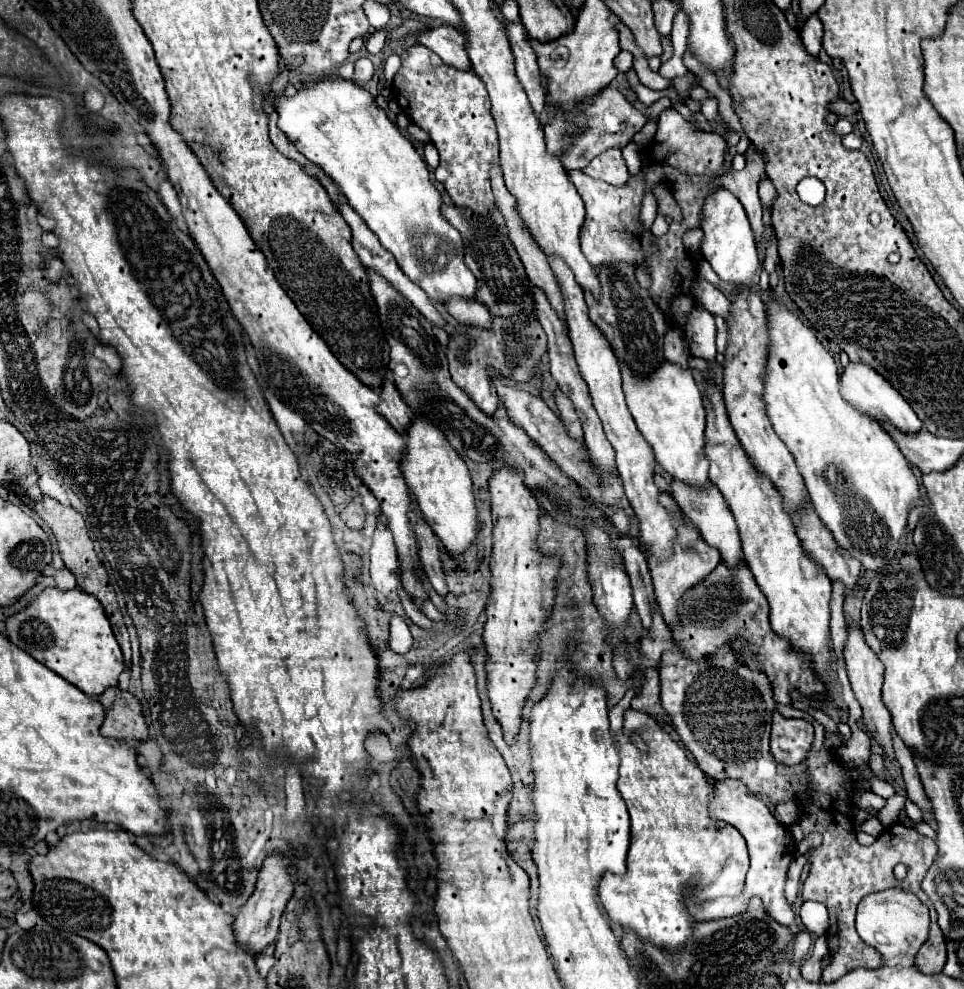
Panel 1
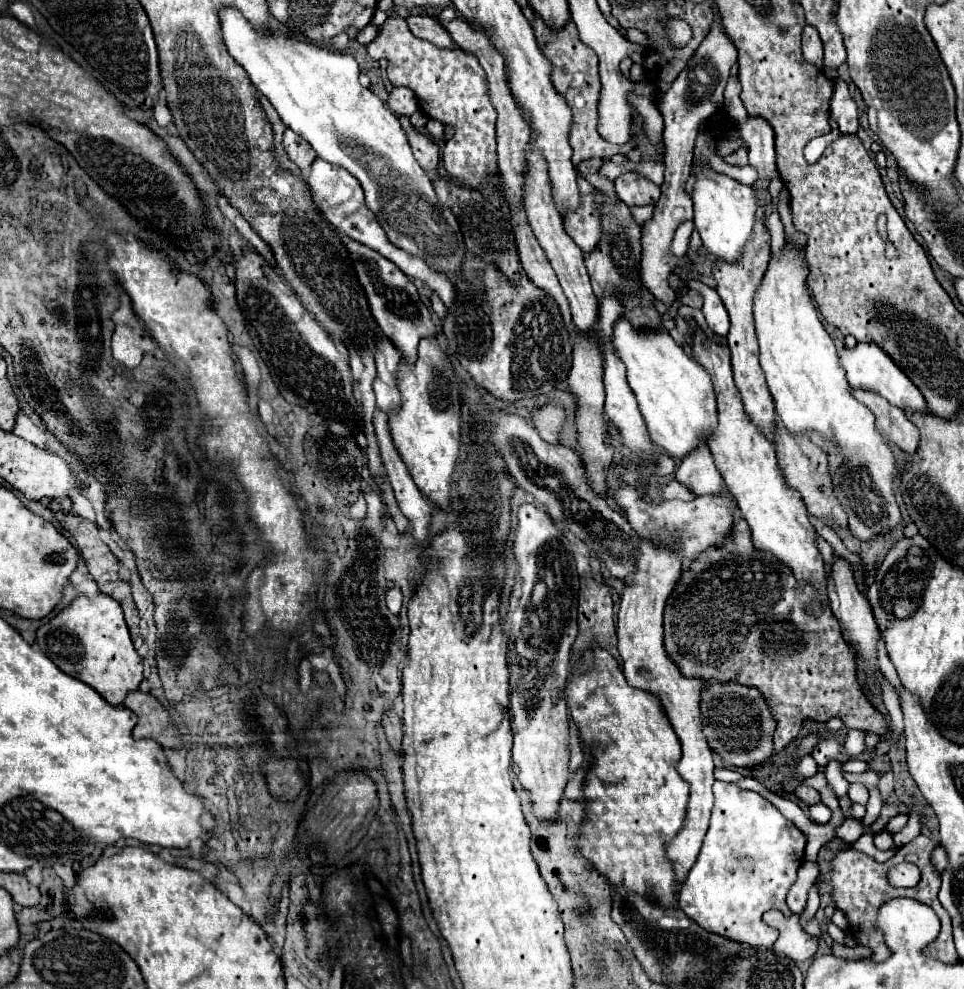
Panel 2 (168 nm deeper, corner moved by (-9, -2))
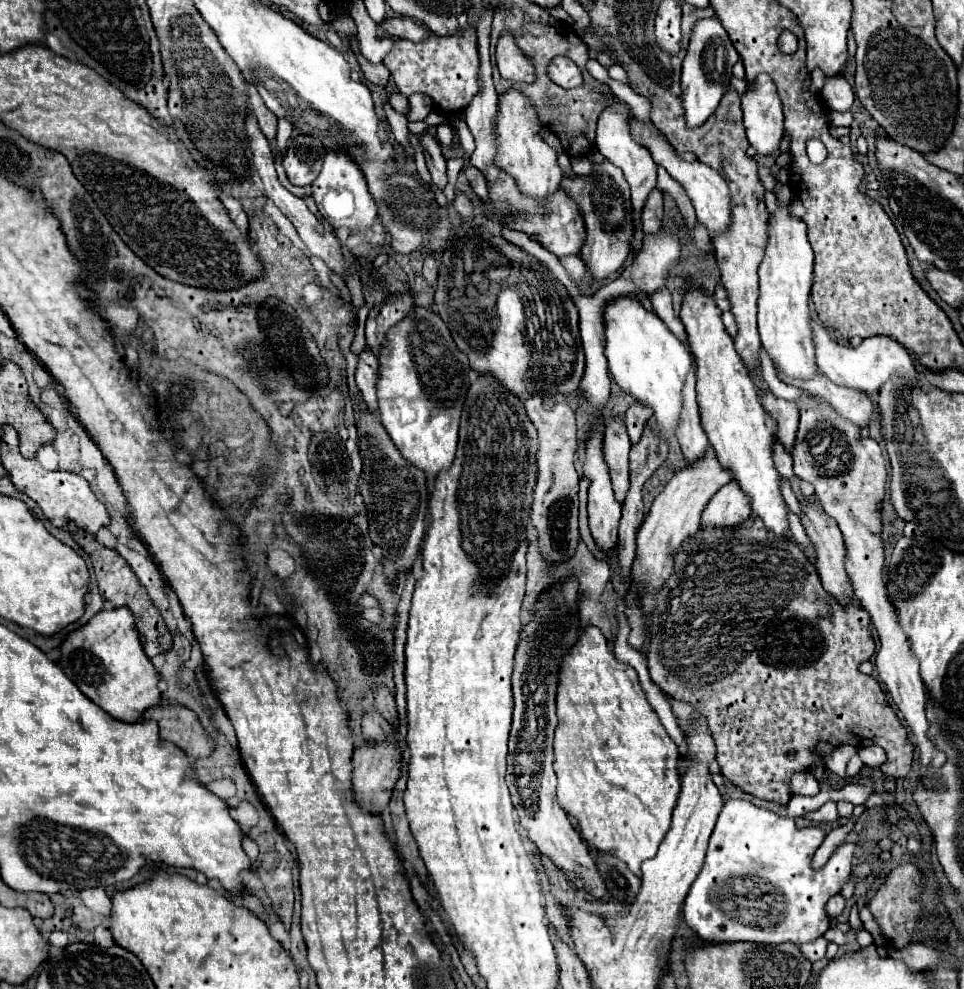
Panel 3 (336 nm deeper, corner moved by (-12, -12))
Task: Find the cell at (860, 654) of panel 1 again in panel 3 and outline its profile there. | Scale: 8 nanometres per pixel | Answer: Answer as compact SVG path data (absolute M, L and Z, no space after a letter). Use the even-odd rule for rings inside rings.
M816 495L802 497L802 499L798 499L798 503L802 507L800 521L802 521L804 531L810 537L810 541L814 543L814 549L816 549L816 569L820 573L822 585L840 603L848 603L850 599L854 599L854 589L852 589L852 583L850 583L850 579L846 575L846 569L844 569L844 541L842 541L842 533L838 529L838 523L824 513Z

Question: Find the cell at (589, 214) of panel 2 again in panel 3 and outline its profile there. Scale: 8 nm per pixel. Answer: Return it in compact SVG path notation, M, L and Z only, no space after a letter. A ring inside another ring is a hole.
M502 171L502 179L498 179L494 187L490 187L488 183L488 201L482 205L482 213L484 217L488 217L494 223L500 223L502 227L526 233L528 237L536 239L544 249L548 249L556 257L578 255L586 235L582 215L578 213L578 205L562 189L554 193L554 199L550 199L548 213L542 215L542 207L538 207L534 199L526 199L526 195L518 191L518 185L514 183L514 179L510 179L510 175L506 175L504 171Z

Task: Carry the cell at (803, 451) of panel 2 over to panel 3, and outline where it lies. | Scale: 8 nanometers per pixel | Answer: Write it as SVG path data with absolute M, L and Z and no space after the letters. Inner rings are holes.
M766 389L766 395L760 395L760 401L762 401L764 409L776 421L776 437L790 451L794 445L794 439L796 439L796 429L798 429L798 407L796 407L796 403L786 401L786 399L778 399L768 389Z

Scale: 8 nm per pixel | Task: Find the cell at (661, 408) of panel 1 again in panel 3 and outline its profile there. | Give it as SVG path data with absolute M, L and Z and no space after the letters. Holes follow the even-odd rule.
M630 295L614 299L614 303L606 305L604 333L604 355L608 359L614 381L624 393L654 409L654 429L664 441L674 443L678 439L676 425L678 413L682 409L682 383L692 363L686 345L672 335L672 331L662 323L662 319L658 319L654 311L648 311L646 307L642 307L640 299L630 299Z

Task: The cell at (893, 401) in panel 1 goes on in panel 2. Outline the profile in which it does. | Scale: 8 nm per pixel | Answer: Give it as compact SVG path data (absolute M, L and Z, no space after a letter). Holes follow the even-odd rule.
M857 343L855 349L851 349L851 351L849 349L843 349L843 351L839 351L839 363L847 371L847 381L849 381L849 385L853 389L863 389L863 391L879 393L891 405L895 405L899 409L911 409L915 413L927 409L925 399L919 393L919 389L915 389L915 385L899 369L895 369L895 363L877 345L873 345L873 343L865 343L865 345Z

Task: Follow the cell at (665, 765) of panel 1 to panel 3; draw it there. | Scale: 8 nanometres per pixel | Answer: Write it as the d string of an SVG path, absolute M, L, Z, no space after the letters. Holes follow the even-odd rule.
M586 627L584 633L578 637L578 643L574 643L574 647L570 647L570 651L566 653L566 659L562 659L562 667L558 673L558 689L556 689L556 715L558 715L558 727L556 727L556 735L554 735L554 771L558 775L558 803L566 809L568 815L576 817L580 823L580 833L582 839L604 853L610 853L618 859L622 859L630 871L634 875L640 877L640 865L654 857L658 851L658 845L662 843L664 835L670 829L670 817L672 817L672 809L676 807L678 801L678 793L680 793L680 775L676 771L676 763L678 763L678 745L668 737L666 729L662 727L656 711L650 707L640 683L638 683L638 673L628 665L616 659L614 651L608 647L606 637L602 635L602 631L598 631L598 627Z

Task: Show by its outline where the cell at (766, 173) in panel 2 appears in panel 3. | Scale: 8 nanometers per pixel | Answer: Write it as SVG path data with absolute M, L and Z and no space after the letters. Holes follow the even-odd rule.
M758 75L758 79L746 87L742 113L748 141L756 153L774 153L784 135L784 115L774 81L768 75Z

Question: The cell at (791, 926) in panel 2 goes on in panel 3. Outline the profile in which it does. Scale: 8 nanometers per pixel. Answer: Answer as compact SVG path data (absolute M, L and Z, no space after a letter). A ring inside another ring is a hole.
M820 937L816 941L810 941L808 951L804 951L804 955L808 955L808 959L814 963L814 961L818 961L826 955L826 945L828 945L828 941L824 937Z

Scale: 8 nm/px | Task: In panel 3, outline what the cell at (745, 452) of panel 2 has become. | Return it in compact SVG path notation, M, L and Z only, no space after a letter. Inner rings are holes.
M692 283L684 295L680 319L686 327L688 345L696 359L696 391L702 427L716 451L716 457L722 467L732 471L742 491L752 497L752 513L758 515L772 533L786 535L786 505L780 493L780 475L772 461L774 421L764 411L758 387L746 371L742 357L736 353L732 337L724 329L722 311L714 303L712 295Z

